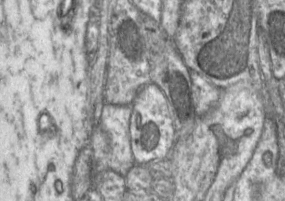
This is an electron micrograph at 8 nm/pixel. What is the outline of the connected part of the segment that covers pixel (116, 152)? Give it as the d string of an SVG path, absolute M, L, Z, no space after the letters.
M104 102L98 124L106 132L109 141L108 169L123 177L125 177L128 170L135 164L129 139L131 111L131 105L112 105Z

